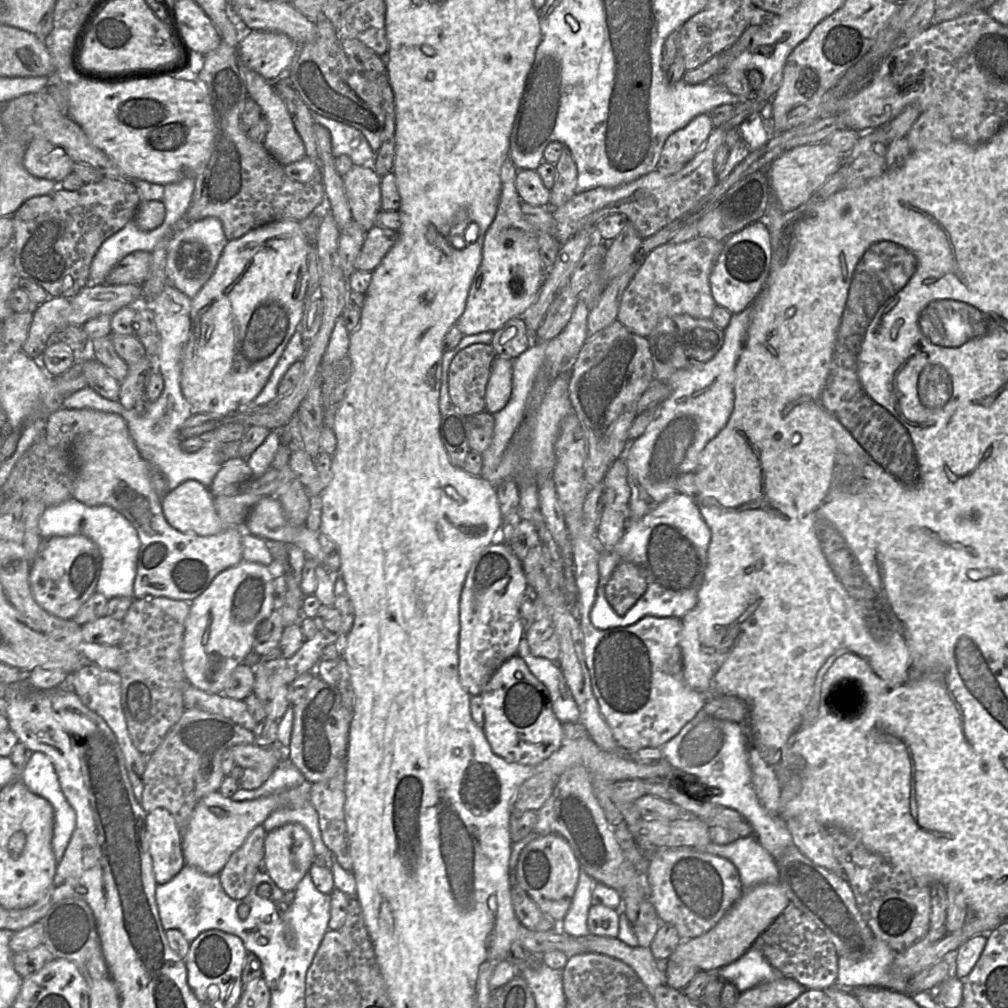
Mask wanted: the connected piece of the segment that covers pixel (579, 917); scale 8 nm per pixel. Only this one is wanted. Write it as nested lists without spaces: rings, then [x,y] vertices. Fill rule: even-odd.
[[[580,868],[579,879],[571,906],[559,924],[562,932],[573,937],[590,934],[587,926],[587,917],[593,904],[592,888],[595,882],[583,868]]]

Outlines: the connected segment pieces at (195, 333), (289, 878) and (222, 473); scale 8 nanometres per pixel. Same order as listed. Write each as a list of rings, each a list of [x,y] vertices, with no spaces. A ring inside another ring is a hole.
[[[295,220],[270,222],[228,241],[214,273],[191,303],[191,327],[182,355],[181,389],[192,415],[229,415],[248,408],[261,392],[303,316],[310,244]]]
[[[287,823],[266,834],[263,869],[283,891],[295,891],[302,878],[309,872],[314,859],[310,834],[298,823]]]
[[[241,457],[226,460],[216,473],[209,491],[213,497],[234,495],[240,485],[253,477],[247,460]]]

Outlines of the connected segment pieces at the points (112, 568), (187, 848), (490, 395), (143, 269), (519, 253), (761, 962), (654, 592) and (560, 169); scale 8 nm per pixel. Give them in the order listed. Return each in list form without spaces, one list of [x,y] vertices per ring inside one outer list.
[[[74,498],[58,505],[47,506],[38,520],[42,537],[83,535],[92,540],[102,556],[101,572],[96,591],[108,600],[117,596],[133,596],[133,583],[140,547],[138,534],[133,525],[118,511],[106,506],[89,506]]]
[[[306,780],[296,787],[245,801],[234,801],[220,791],[206,795],[197,803],[187,826],[181,831],[185,863],[207,875],[218,875],[252,830],[262,825],[272,812],[284,807],[299,808],[311,804],[312,784]]]
[[[496,356],[485,392],[485,410],[494,414],[505,407],[512,391],[512,360]]]
[[[136,251],[120,260],[107,276],[106,284],[143,285],[150,269],[151,253]]]
[[[506,158],[501,166],[501,193],[497,212],[493,222],[487,229],[482,247],[482,260],[469,288],[465,309],[455,325],[464,335],[474,335],[481,332],[494,332],[508,320],[522,317],[534,303],[539,290],[546,278],[546,269],[543,267],[539,255],[537,233],[538,230],[528,223],[521,212],[521,199],[515,187],[516,174],[519,170],[511,160]]]
[[[755,943],[736,961],[716,971],[726,983],[734,984],[740,993],[757,985],[785,978],[763,956]]]
[[[674,493],[655,509],[639,519],[628,518],[622,539],[611,551],[619,554],[620,560],[613,569],[604,587],[597,587],[591,610],[595,627],[608,629],[628,626],[645,616],[683,618],[698,600],[698,591],[703,584],[707,565],[707,551],[711,533],[695,502],[680,493]]]
[[[563,146],[561,155],[554,165],[556,175],[548,203],[552,209],[562,206],[573,197],[577,185],[577,168],[569,149]]]

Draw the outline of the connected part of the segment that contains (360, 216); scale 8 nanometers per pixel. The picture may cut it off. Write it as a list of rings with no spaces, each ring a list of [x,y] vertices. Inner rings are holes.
[[[353,164],[342,179],[352,218],[367,232],[381,211],[380,176],[370,166]]]

